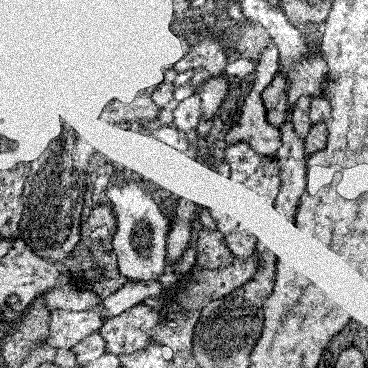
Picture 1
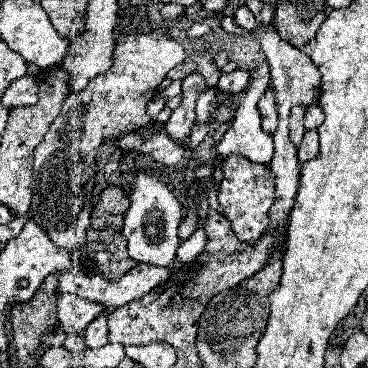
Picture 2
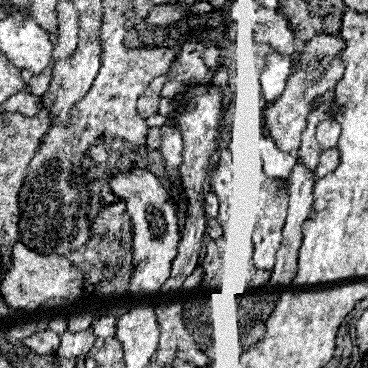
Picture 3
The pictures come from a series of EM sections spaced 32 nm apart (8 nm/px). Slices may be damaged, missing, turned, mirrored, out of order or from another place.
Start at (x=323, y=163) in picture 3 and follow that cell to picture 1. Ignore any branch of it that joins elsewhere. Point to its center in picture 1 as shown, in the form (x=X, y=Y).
(x=315, y=141)

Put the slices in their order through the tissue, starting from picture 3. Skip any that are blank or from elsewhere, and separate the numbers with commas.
3, 1, 2

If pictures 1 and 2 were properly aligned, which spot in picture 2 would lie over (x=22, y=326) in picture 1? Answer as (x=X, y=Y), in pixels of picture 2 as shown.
(x=31, y=311)

